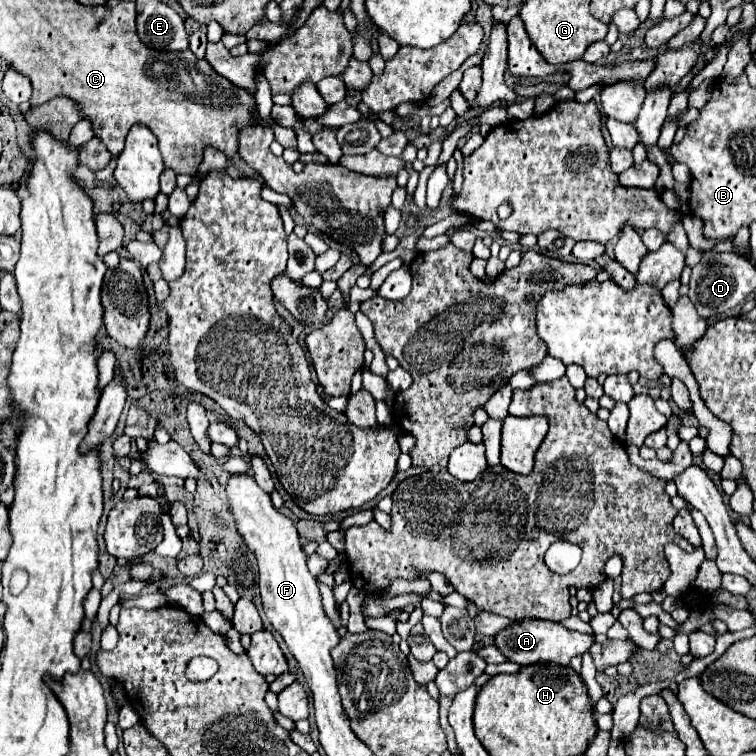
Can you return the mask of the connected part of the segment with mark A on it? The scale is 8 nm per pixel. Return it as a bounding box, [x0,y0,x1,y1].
[493,618,595,666]

